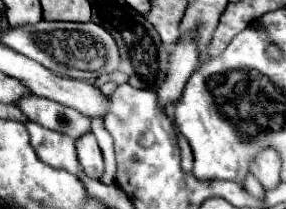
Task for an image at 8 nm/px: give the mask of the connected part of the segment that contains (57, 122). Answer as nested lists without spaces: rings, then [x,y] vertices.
[[[45,97],[29,99],[25,107],[19,107],[29,121],[47,127],[51,131],[69,135],[71,139],[79,139],[87,133],[91,133],[91,119],[81,115],[79,111],[73,111],[71,107],[63,107],[61,103],[55,103]]]

